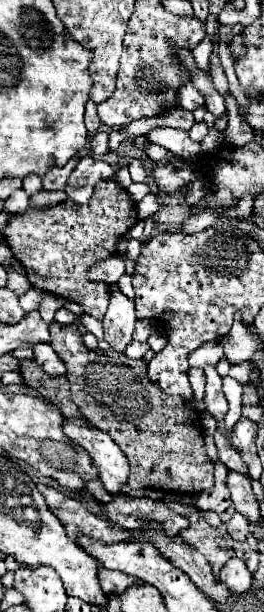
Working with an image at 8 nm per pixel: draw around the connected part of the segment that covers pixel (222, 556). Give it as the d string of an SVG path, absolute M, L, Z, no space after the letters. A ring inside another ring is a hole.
M198 512L190 514L188 520L190 520L190 528L182 530L180 538L194 550L202 552L206 556L206 560L210 562L214 576L218 576L220 570L224 568L224 564L234 556L234 550L230 548L232 536L226 532L224 524L214 528Z

